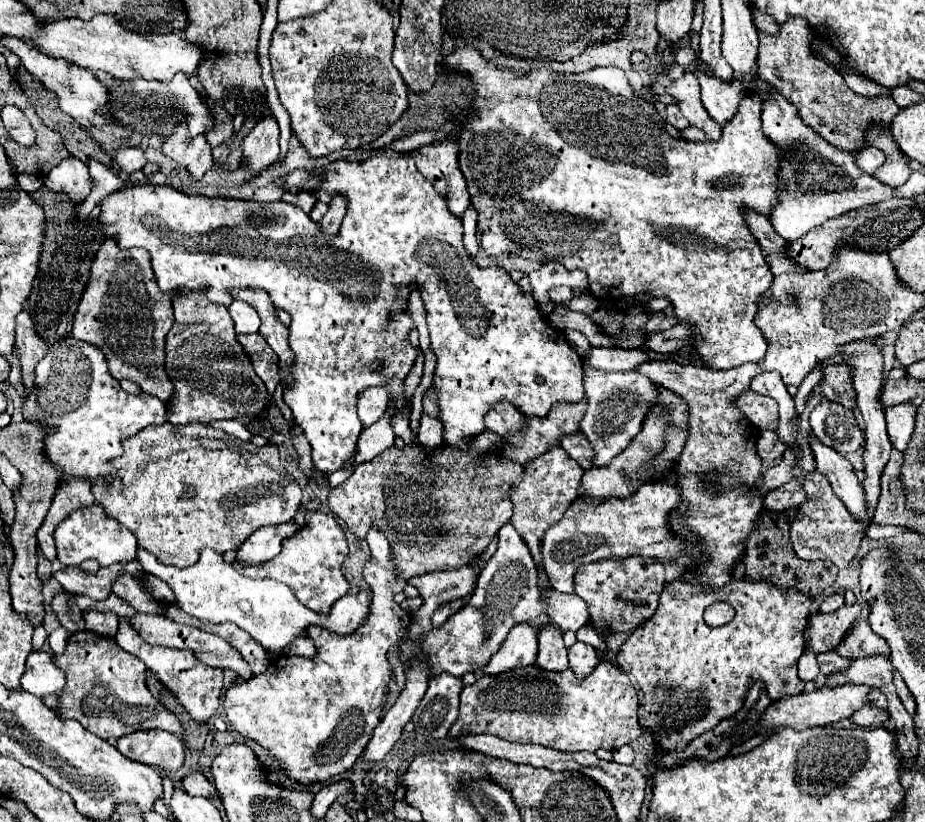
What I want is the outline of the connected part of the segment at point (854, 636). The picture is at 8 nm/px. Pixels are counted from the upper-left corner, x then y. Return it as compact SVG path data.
M857 622L851 634L835 648L840 656L845 656L849 660L857 658L869 658L869 656L889 656L890 648L887 648L887 642L877 636L867 622Z

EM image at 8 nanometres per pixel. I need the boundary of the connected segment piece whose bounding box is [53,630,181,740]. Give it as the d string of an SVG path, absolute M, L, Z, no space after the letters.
M89 630L73 632L61 656L53 656L57 668L65 672L67 684L59 696L57 716L63 720L77 720L91 734L109 740L121 738L137 730L165 730L179 734L179 720L163 708L147 690L143 676L143 662L129 652L123 652L113 638L99 636Z

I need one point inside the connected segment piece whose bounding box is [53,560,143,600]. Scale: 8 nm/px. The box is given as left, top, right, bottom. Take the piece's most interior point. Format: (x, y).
(97, 586)

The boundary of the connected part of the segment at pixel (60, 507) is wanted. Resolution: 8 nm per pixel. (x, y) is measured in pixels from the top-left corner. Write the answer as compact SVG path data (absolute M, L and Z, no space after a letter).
M69 480L65 484L61 484L55 492L53 504L47 512L47 518L43 522L43 526L37 532L39 538L39 548L45 554L45 558L49 562L55 560L55 540L53 540L53 532L57 528L57 524L67 518L73 510L77 508L85 508L91 506L95 502L93 492L91 492L91 484L83 482L83 480Z

